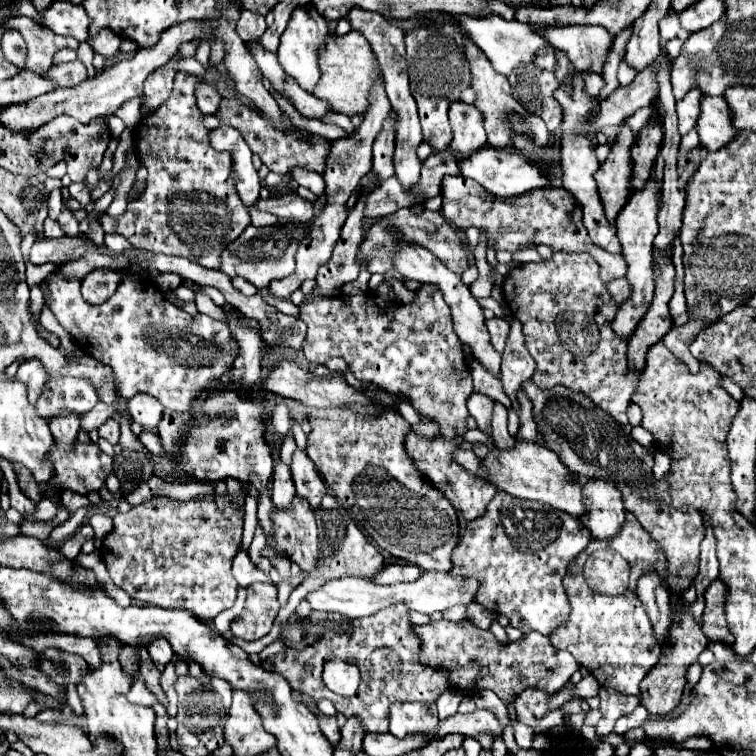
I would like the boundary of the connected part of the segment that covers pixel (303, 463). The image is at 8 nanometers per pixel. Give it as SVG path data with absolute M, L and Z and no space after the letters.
M295 450L293 462L291 462L291 474L293 474L297 496L307 500L311 508L317 510L323 496L327 494L327 486L321 474L315 470L315 464L303 450Z

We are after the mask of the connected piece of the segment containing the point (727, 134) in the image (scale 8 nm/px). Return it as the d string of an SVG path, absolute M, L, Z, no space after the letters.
M701 96L701 116L697 118L699 142L709 152L715 152L735 138L735 130L729 124L731 114L723 96Z

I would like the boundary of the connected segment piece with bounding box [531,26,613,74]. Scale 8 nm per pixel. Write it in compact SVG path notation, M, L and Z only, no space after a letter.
M531 26L537 34L545 36L547 42L555 48L561 50L569 62L575 66L577 72L583 70L595 70L597 74L601 74L603 62L605 62L605 54L611 46L613 36L603 28L603 26Z

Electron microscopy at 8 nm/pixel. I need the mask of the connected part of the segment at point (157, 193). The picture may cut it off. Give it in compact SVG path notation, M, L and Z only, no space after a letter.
M177 72L173 92L167 102L163 102L155 110L155 114L149 114L155 116L155 122L149 122L147 118L139 124L139 128L143 128L143 148L139 148L137 152L141 164L145 164L149 170L147 186L139 198L127 204L125 214L117 218L103 214L101 227L106 234L117 233L125 236L137 248L163 252L169 256L183 256L203 268L219 268L223 250L249 226L249 214L241 198L237 198L233 180L229 176L231 154L215 150L209 142L211 130L205 128L205 114L195 104L195 86L199 84L201 80L197 76Z

